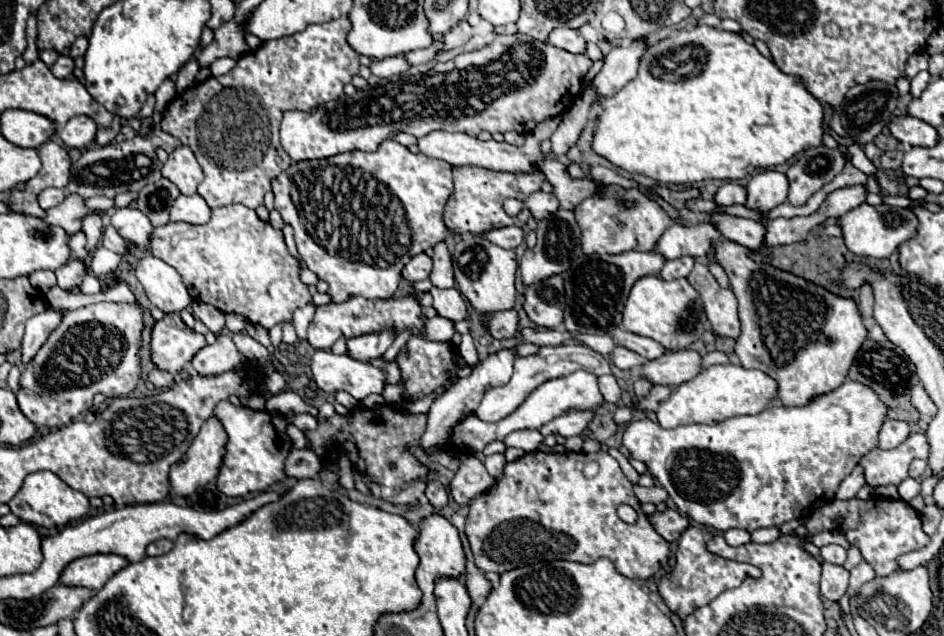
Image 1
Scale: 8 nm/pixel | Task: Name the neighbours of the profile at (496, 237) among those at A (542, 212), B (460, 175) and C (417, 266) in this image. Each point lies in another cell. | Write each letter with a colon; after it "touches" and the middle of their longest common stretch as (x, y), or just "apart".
A: apart
B: touches (503, 226)
C: apart

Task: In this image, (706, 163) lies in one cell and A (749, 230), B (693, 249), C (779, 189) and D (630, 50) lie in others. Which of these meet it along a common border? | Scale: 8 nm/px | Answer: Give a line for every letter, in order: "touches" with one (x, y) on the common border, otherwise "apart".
A: apart
B: apart
C: touches (756, 171)
D: touches (631, 79)

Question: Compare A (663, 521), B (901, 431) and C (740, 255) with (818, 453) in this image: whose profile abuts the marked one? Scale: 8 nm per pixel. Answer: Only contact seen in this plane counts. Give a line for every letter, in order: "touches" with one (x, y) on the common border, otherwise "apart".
A: touches (684, 514)
B: touches (879, 432)
C: touches (813, 399)

